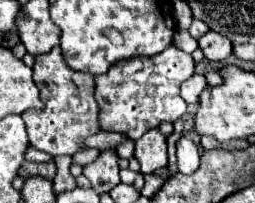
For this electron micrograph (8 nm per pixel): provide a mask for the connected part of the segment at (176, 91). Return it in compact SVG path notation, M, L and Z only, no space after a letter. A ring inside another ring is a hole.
M176 45L148 59L152 69L144 83L122 73L124 61L114 63L108 73L96 75L96 101L100 105L100 123L104 125L104 131L120 131L136 141L142 133L158 127L162 121L174 123L184 115L186 101L180 97L180 83L194 75L194 59Z

